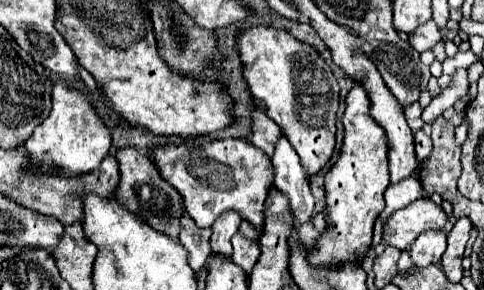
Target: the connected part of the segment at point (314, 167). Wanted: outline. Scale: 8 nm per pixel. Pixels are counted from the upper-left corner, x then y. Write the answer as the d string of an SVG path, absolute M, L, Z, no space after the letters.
M267 24L241 30L237 52L243 62L243 78L255 100L265 104L271 116L295 148L309 176L317 174L335 148L335 114L339 108L339 84L329 64L319 52L291 36L287 30L275 30Z

